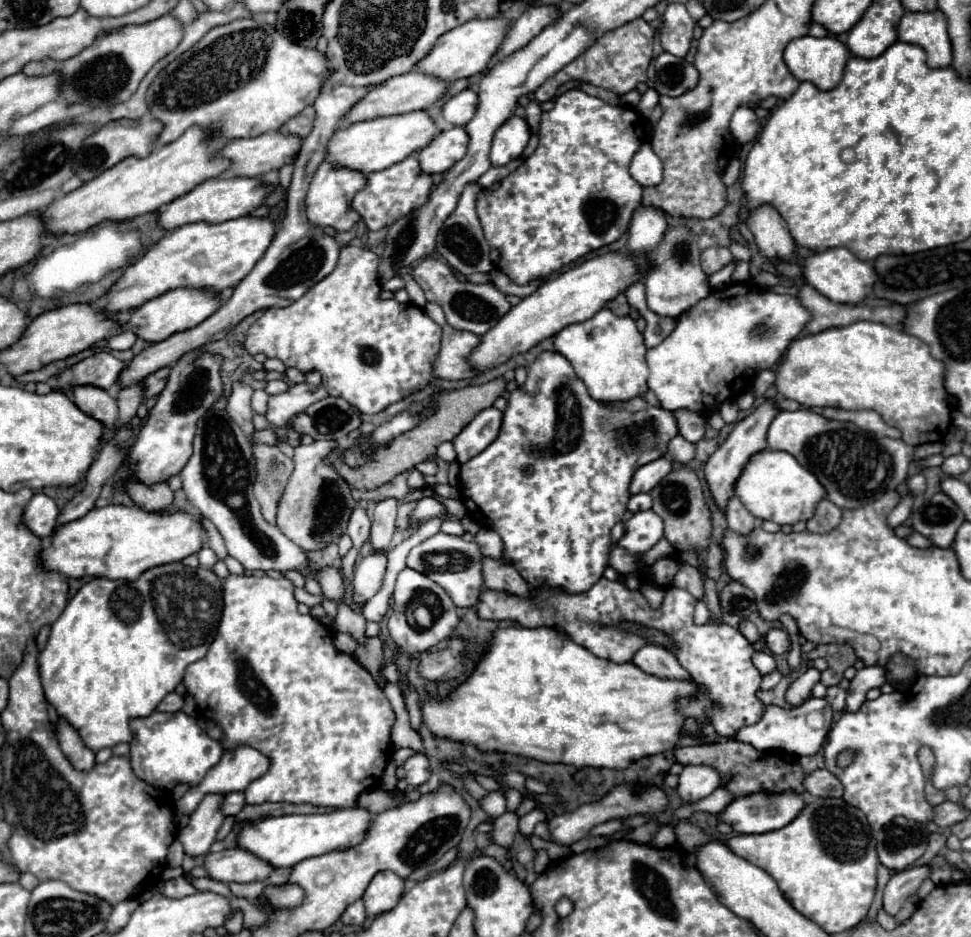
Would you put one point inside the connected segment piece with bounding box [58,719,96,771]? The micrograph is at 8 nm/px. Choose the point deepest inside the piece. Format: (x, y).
(82, 758)

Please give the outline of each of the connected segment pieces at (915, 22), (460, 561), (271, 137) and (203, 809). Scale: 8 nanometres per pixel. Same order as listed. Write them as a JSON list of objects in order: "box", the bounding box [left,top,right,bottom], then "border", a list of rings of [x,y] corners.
[{"box":[898,9,952,67],"border":[[[940,9],[906,11],[898,25],[898,39],[924,47],[930,67],[948,67],[952,63],[952,43]]]},{"box":[408,533,482,607],"border":[[[436,533],[434,537],[422,541],[408,553],[408,567],[422,571],[432,581],[438,581],[440,587],[450,595],[456,607],[472,607],[478,601],[482,583],[482,551],[476,543],[468,543],[462,537],[452,537],[446,533]]]},{"box":[222,131,302,177],"border":[[[270,131],[270,133],[262,133],[258,137],[250,137],[250,139],[234,139],[228,141],[222,147],[222,155],[232,159],[232,167],[230,173],[234,175],[250,175],[250,177],[262,177],[268,171],[280,171],[282,165],[292,163],[298,155],[302,147],[302,137],[288,133],[284,135],[282,131]]]},{"box":[178,795,224,857],"border":[[[206,795],[194,815],[190,815],[190,821],[184,829],[178,831],[178,841],[184,847],[184,853],[190,857],[206,855],[210,845],[214,843],[214,837],[224,821],[222,811],[218,811],[224,795]]]}]

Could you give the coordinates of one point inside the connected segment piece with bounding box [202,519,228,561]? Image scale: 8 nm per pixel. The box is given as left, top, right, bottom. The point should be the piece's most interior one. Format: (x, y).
(215, 542)

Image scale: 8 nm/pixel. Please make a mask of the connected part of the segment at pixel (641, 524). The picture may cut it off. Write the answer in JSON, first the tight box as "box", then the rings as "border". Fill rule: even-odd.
{"box":[618,509,662,553],"border":[[[652,509],[638,511],[626,521],[626,533],[618,541],[618,545],[634,553],[648,551],[650,547],[654,547],[654,543],[662,539],[660,527],[662,527],[662,519]]]}

